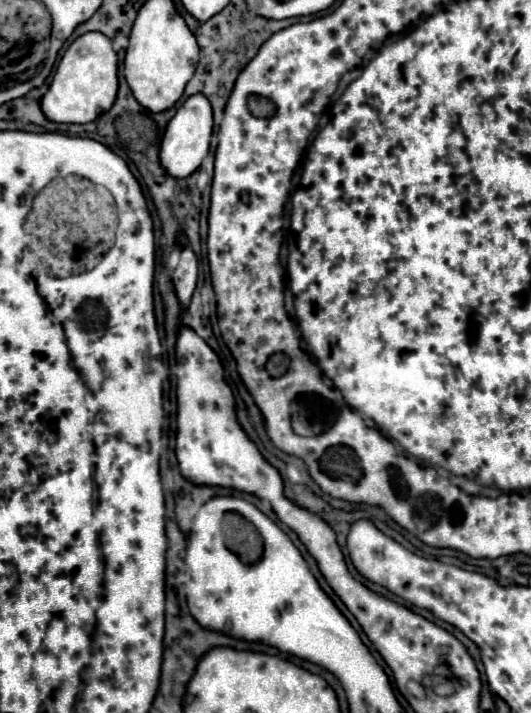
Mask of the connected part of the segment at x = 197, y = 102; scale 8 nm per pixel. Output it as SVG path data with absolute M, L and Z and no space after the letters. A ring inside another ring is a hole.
M194 94L190 96L176 112L176 116L168 122L162 144L160 144L160 164L172 178L188 178L206 158L212 136L212 106L206 96Z

